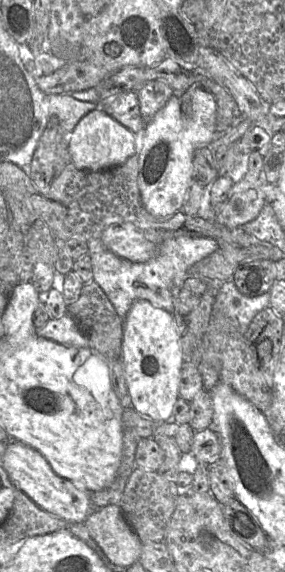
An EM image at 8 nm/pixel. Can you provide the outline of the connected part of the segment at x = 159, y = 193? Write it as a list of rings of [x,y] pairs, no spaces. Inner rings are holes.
[[[169,57],[153,66],[137,66],[145,70],[145,81],[163,80],[174,91],[166,105],[146,123],[142,134],[137,135],[139,157],[138,186],[145,209],[157,218],[166,218],[183,209],[185,199],[193,181],[193,155],[201,147],[209,146],[216,136],[218,126],[217,103],[213,94],[200,83],[200,77],[188,71]]]

